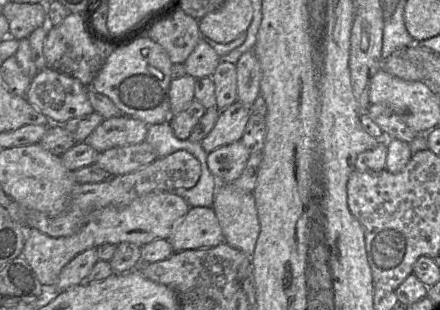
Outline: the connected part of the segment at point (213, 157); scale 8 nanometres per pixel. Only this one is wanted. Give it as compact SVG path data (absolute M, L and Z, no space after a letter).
M239 140L209 152L206 163L219 183L232 183L241 175L250 154Z

